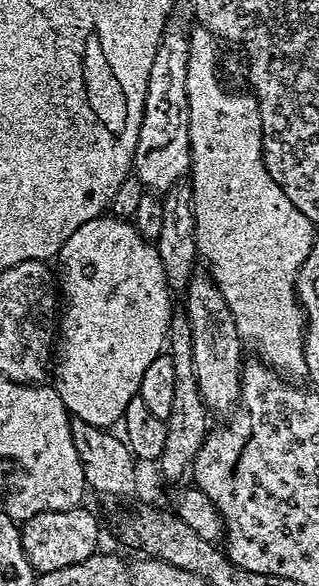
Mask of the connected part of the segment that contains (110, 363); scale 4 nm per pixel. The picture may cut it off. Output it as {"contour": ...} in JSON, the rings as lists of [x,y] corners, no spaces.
{"contour":[[[103,216],[88,220],[88,224],[80,224],[72,236],[62,245],[62,250],[56,255],[56,262],[62,265],[60,270],[60,298],[64,305],[60,310],[60,350],[62,346],[62,359],[58,362],[58,375],[52,379],[52,385],[57,390],[60,400],[65,404],[71,415],[80,420],[84,420],[93,426],[110,428],[121,423],[124,408],[128,408],[128,400],[137,398],[140,380],[144,380],[144,371],[156,356],[163,353],[166,342],[166,333],[170,330],[170,298],[172,291],[168,288],[166,277],[164,276],[164,264],[160,264],[158,247],[155,243],[144,240],[140,232],[134,227],[133,221],[125,218],[113,216]]]}

